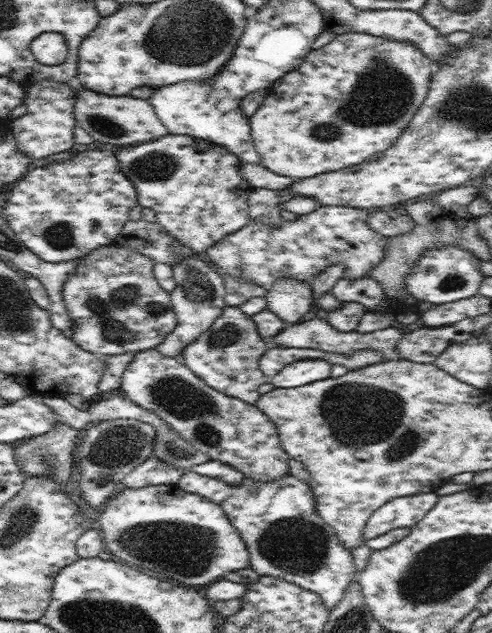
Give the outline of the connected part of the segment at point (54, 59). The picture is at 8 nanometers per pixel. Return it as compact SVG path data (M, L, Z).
M48 31L30 43L30 51L44 65L60 65L68 54L68 43L61 34Z

